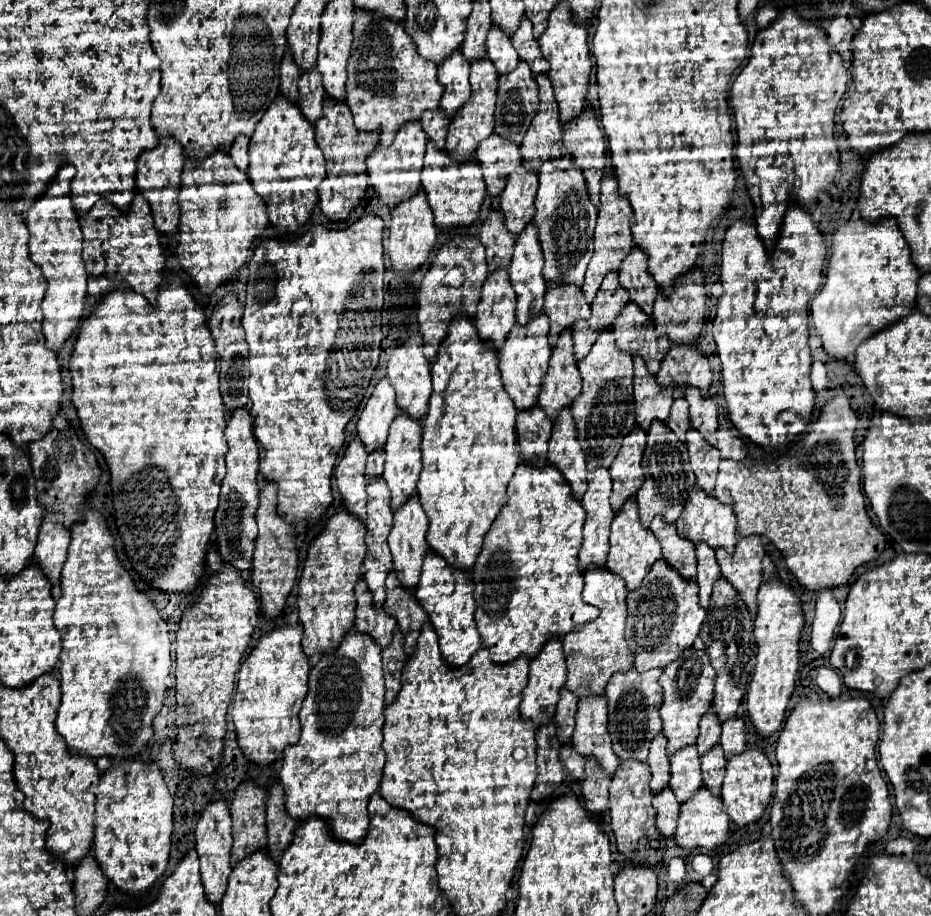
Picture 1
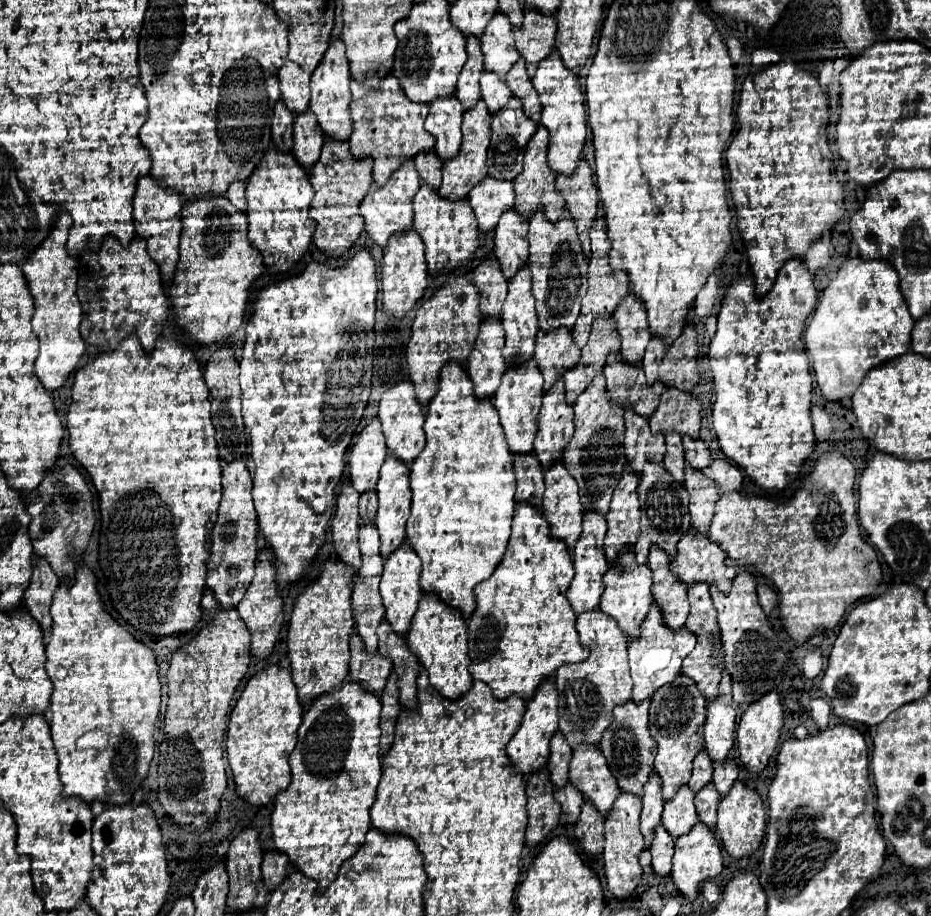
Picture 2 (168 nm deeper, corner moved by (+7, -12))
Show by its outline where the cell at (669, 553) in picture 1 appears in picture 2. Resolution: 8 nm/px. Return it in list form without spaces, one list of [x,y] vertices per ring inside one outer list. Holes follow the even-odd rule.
[[[651,546],[649,550],[649,566],[653,570],[653,598],[661,606],[665,614],[665,622],[671,628],[679,628],[685,624],[689,616],[689,600],[687,588],[675,574],[669,570],[669,558],[659,550],[659,546]]]

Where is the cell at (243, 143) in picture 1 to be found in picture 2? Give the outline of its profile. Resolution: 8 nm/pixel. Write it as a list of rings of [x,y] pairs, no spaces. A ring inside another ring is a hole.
[[[231,182],[229,190],[227,190],[227,198],[233,202],[233,206],[241,212],[247,210],[247,202],[245,202],[245,182]]]

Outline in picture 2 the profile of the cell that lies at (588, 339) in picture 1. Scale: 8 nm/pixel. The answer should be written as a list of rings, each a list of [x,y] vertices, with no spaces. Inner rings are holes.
[[[579,364],[579,366],[573,366],[571,370],[565,370],[563,374],[563,382],[565,382],[565,394],[567,394],[567,402],[575,402],[577,396],[589,386],[593,374],[591,370],[587,370],[587,366]]]

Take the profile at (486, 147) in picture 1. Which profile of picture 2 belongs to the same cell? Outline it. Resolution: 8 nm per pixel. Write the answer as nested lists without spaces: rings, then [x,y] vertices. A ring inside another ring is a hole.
[[[485,176],[483,182],[477,182],[469,194],[469,204],[475,210],[481,232],[489,232],[497,226],[499,216],[515,204],[513,182],[503,182],[491,176]]]

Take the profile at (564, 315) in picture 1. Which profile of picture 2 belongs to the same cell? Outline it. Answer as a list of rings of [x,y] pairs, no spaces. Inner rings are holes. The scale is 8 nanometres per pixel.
[[[543,330],[537,332],[535,360],[545,376],[545,390],[553,386],[557,374],[563,374],[563,370],[575,366],[579,356],[581,348],[575,346],[571,330],[551,330],[551,334],[543,334]]]

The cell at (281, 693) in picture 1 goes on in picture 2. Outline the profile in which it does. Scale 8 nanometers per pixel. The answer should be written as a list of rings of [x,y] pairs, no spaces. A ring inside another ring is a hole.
[[[271,664],[249,678],[229,716],[227,730],[229,766],[233,770],[239,796],[249,804],[263,806],[273,802],[275,794],[289,786],[289,754],[297,744],[297,728],[301,724],[301,716],[303,706],[297,696],[297,686],[291,680],[291,668]]]

